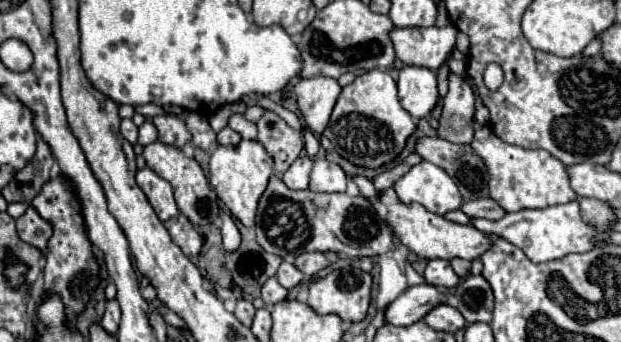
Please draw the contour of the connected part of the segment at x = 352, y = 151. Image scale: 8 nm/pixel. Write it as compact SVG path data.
M370 70L342 88L324 136L348 162L364 168L380 168L400 156L414 130L416 120L400 106L394 78L384 70Z

